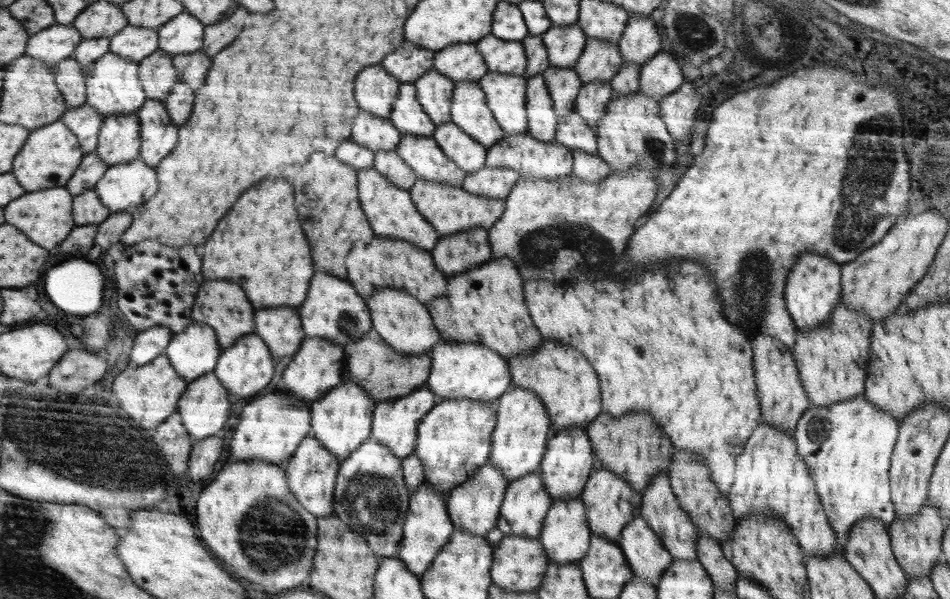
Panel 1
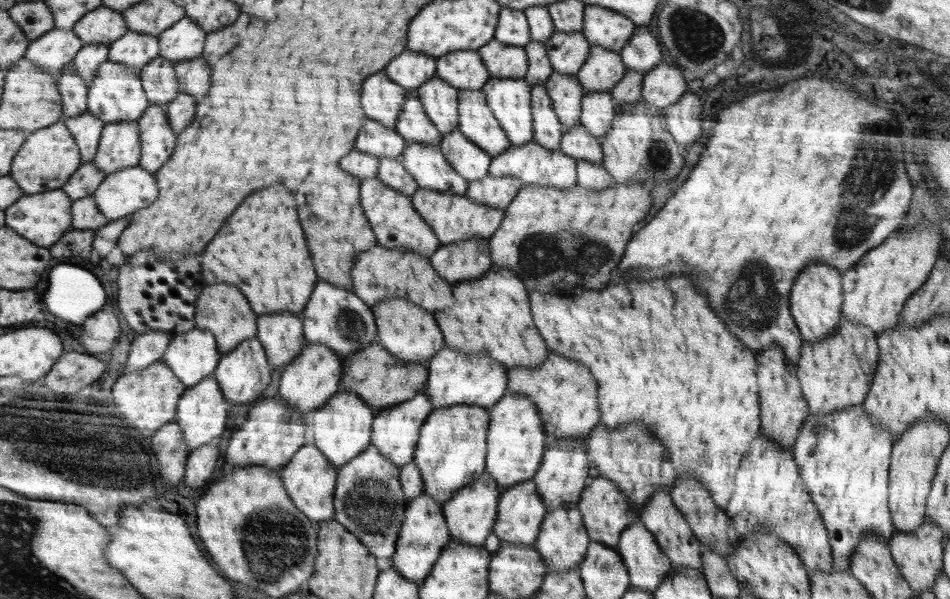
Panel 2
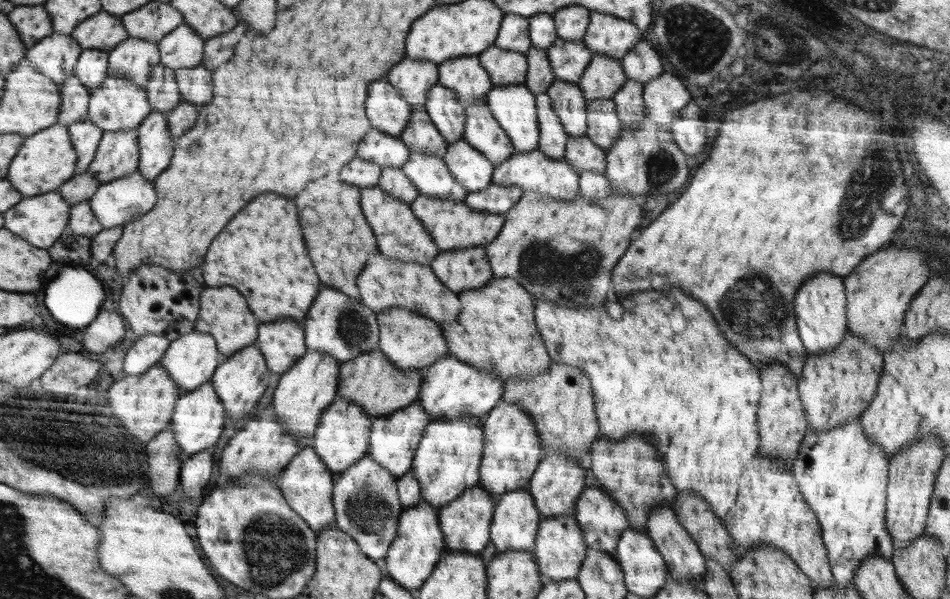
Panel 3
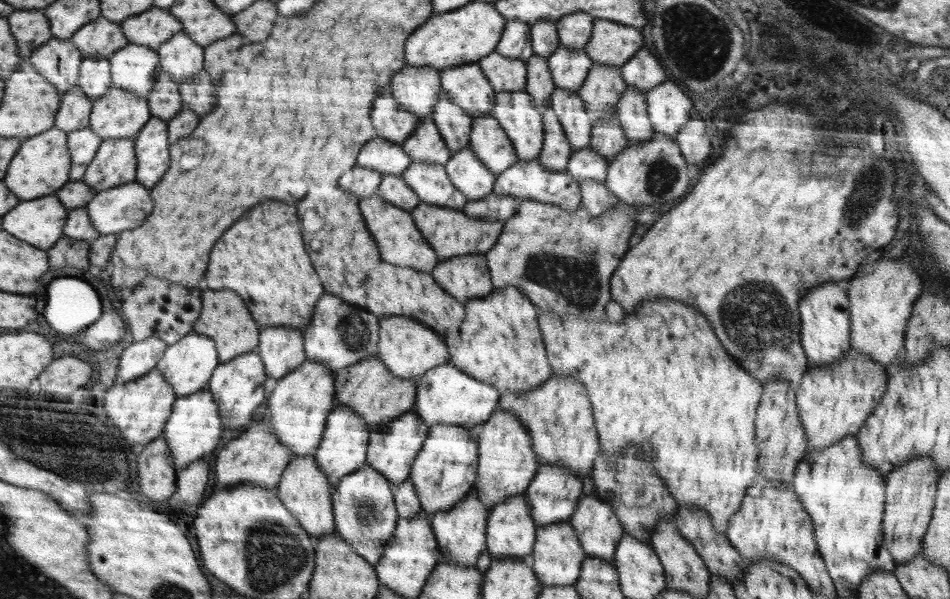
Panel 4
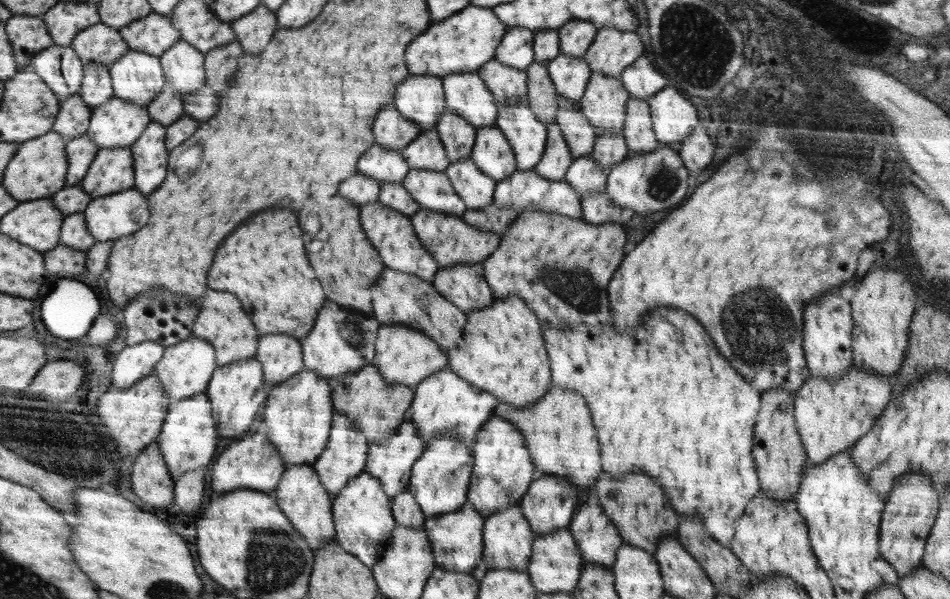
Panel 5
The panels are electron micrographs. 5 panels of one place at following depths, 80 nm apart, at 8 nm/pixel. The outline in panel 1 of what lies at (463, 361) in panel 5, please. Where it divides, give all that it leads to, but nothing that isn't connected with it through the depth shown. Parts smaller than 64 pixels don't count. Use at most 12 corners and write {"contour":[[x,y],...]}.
{"contour":[[513,260],[447,277],[443,341],[509,361],[544,344]]}

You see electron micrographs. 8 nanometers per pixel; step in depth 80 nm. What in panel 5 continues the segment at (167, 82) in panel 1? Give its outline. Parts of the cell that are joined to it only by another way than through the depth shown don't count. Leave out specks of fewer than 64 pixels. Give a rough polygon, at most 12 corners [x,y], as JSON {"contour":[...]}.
{"contour":[[168,83],[146,107],[151,122],[171,126],[185,114]]}

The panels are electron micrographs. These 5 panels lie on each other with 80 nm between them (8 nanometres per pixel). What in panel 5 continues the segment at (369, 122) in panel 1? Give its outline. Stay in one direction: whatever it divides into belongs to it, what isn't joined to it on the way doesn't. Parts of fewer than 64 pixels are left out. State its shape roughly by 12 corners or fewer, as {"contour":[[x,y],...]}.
{"contour":[[376,142],[360,172],[380,184],[400,183],[410,169],[399,152]]}

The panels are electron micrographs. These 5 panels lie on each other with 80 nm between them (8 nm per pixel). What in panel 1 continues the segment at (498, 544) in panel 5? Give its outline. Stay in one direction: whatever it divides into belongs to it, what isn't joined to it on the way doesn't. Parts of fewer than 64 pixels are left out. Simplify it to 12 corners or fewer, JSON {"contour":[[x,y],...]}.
{"contour":[[539,473],[512,480],[499,529],[537,537],[552,500]]}

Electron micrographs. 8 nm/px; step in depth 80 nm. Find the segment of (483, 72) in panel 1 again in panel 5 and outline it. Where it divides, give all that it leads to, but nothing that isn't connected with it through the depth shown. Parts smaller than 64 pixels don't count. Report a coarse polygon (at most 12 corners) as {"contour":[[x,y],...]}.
{"contour":[[477,72],[443,82],[447,109],[477,131],[499,108]]}

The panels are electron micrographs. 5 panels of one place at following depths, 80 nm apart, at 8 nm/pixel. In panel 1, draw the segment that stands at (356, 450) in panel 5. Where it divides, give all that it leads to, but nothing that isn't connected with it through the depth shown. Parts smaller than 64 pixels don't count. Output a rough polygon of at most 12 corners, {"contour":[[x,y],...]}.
{"contour":[[344,381],[312,403],[312,432],[344,460],[374,428],[374,399]]}

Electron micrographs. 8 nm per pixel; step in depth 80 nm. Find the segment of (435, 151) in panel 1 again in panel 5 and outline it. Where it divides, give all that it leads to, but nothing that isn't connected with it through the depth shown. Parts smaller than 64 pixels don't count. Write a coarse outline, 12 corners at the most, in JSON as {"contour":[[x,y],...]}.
{"contour":[[410,169],[401,183],[421,208],[467,209],[446,171]]}

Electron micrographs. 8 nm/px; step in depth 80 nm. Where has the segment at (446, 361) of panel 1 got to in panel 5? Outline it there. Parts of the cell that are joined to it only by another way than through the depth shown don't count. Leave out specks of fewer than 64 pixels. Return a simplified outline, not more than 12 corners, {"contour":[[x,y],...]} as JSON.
{"contour":[[448,367],[414,391],[407,419],[425,444],[452,432],[474,446],[494,393]]}

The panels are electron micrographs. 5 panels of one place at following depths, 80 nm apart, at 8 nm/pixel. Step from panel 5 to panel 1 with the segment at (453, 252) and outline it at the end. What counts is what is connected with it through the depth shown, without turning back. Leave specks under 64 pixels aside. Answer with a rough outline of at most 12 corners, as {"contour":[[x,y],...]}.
{"contour":[[420,177],[408,191],[440,238],[487,232],[505,200]]}

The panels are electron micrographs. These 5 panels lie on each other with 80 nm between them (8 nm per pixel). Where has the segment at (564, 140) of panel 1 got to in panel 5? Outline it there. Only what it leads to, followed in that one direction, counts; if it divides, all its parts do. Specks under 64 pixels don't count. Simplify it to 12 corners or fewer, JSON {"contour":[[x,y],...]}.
{"contour":[[590,154],[573,159],[565,179],[582,201],[605,190],[607,172]]}

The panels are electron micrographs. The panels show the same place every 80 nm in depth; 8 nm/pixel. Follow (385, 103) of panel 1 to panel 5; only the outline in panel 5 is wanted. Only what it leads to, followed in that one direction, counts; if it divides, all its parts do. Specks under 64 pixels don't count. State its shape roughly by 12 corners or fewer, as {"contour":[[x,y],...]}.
{"contour":[[395,104],[376,118],[375,142],[400,152],[422,134]]}

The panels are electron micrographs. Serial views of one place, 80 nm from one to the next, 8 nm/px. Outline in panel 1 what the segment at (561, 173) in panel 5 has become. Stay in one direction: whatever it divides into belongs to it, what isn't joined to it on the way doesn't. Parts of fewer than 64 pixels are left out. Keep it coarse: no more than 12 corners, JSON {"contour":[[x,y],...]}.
{"contour":[[543,76],[526,78],[528,134],[556,139],[553,111]]}

